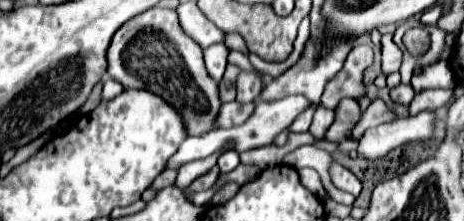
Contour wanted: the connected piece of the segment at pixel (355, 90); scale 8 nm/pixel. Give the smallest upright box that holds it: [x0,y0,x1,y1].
[321,45,373,109]

